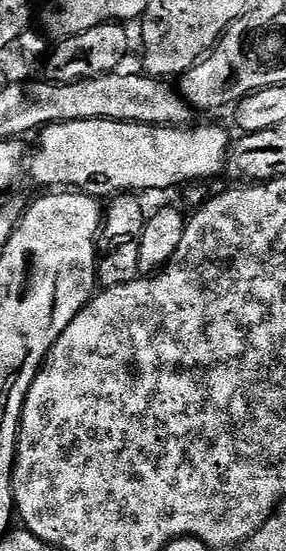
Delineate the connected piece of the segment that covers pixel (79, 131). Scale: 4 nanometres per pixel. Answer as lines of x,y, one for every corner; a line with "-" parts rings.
72,120
57,122
45,127
37,135
38,147
32,150
28,162
28,174
42,188
73,188
91,196
106,200
111,196
142,190
170,190
185,182
198,182
201,178
214,178
222,169
227,169
231,157
232,138
222,126
149,126
139,122
116,120

